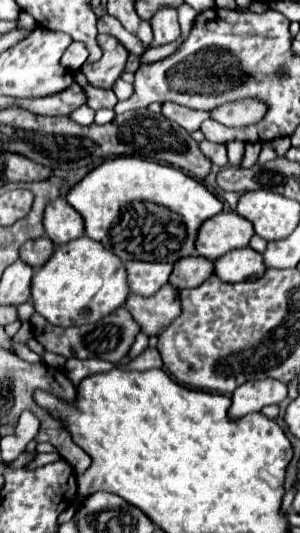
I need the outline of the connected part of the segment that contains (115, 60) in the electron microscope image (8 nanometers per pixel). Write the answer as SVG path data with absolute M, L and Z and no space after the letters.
M99 35L97 43L103 51L103 57L95 63L89 63L89 61L85 63L85 77L91 85L111 89L125 69L129 51L121 45L119 39L111 35Z

